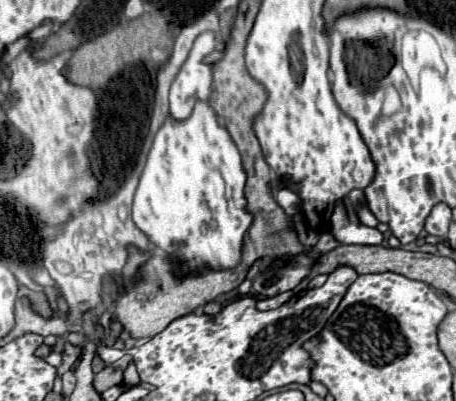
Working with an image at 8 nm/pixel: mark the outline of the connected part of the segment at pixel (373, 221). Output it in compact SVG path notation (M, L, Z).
M362 205L360 209L357 211L357 215L359 218L360 223L369 226L369 227L377 227L378 220L373 215L373 213L366 207L366 205Z

